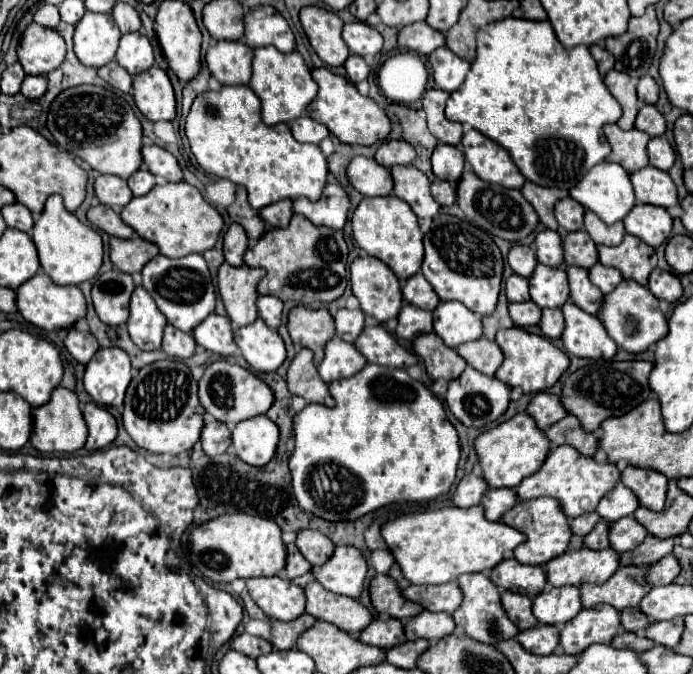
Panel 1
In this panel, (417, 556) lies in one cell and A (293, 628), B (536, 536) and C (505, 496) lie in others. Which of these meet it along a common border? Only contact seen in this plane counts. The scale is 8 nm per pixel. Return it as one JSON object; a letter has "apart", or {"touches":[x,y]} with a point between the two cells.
{"A":"apart","B":{"touches":[517,530]},"C":{"touches":[485,515]}}

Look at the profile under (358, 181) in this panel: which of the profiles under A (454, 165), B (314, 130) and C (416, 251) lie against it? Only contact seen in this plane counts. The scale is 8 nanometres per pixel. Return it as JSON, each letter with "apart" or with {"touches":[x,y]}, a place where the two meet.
{"A":"apart","B":"apart","C":{"touches":[378,196]}}

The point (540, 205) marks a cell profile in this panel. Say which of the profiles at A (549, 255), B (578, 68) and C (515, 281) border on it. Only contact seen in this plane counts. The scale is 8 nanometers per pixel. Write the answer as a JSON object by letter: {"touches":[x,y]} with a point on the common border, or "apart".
{"A":{"touches":[552,230]},"B":{"touches":[547,186]},"C":"apart"}

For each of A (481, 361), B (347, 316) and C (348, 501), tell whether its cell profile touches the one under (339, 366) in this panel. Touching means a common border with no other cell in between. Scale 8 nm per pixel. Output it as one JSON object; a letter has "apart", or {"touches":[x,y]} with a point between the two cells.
{"A":"apart","B":{"touches":[344,340]},"C":{"touches":[348,376]}}

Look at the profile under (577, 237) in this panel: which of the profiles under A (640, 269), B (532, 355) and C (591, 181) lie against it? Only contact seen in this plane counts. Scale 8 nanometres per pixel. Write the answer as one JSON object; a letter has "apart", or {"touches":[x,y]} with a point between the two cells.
{"A":{"touches":[597,253]},"B":"apart","C":"apart"}

